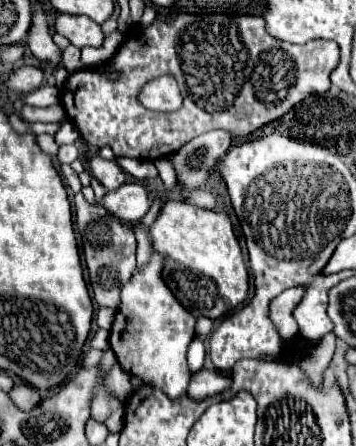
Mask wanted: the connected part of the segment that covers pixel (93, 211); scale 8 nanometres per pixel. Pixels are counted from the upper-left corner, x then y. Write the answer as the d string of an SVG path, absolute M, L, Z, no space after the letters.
M75 197L75 221L83 241L81 245L89 269L93 299L101 307L119 309L121 289L131 281L135 273L135 249L137 249L135 233L127 223L113 217L107 209L103 209L101 205L91 205L83 197Z

